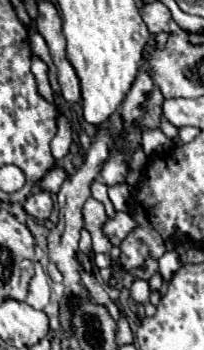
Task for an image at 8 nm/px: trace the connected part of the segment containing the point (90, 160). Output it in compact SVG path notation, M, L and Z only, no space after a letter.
M101 129L97 135L95 135L95 141L85 157L85 163L77 169L77 173L69 175L65 179L65 183L61 185L61 191L59 191L59 225L55 229L49 231L49 237L47 237L47 247L49 247L49 261L53 261L59 271L63 273L63 283L65 283L65 295L79 295L79 291L87 291L83 285L81 285L81 279L79 279L79 271L77 271L77 259L75 259L75 253L77 253L77 247L79 247L79 231L83 227L83 215L81 215L81 209L83 209L83 203L87 201L87 197L91 197L91 191L89 191L89 185L91 181L97 177L99 173L99 167L101 163L107 159L107 153L113 145L113 137L109 135L109 131Z

